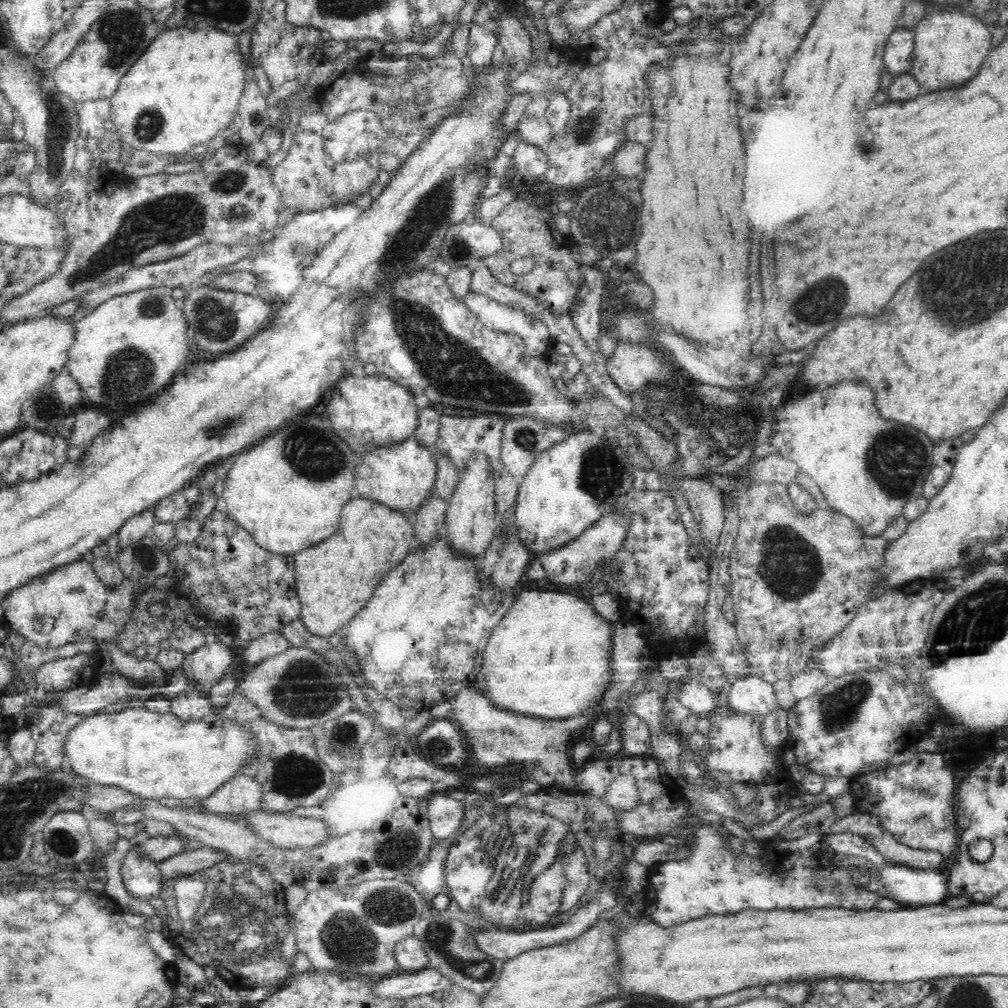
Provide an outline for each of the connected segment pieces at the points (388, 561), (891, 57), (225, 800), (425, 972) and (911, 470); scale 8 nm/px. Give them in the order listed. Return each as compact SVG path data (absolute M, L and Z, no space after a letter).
M352 498L344 506L344 516L340 520L340 534L344 538L328 538L314 548L306 548L294 555L296 590L302 603L299 618L310 633L335 640L345 627L344 624L352 620L364 608L364 604L372 598L372 592L376 590L380 580L386 576L386 572L392 570L396 564L400 564L404 556L408 556L410 544L414 540L414 530L410 520L414 520L414 515L408 512L392 509L388 505L384 506L381 502L369 498L366 500Z
M909 23L904 24L906 30L896 30L886 46L886 54L884 54L884 64L888 68L890 74L909 73L913 59L912 53L914 48L913 30Z
M237 774L197 807L225 817L241 817L252 811L264 810L263 796L263 786L255 778Z
M428 966L420 971L399 971L389 976L380 977L374 989L379 993L379 996L407 999L420 994L439 995L452 984L454 984L453 980L447 978L439 970Z
M844 380L826 388L826 392L812 392L792 404L786 404L784 408L779 407L769 430L774 450L780 448L778 452L793 460L802 474L816 482L814 488L822 490L819 497L828 500L824 504L830 504L836 512L852 518L872 536L891 534L900 526L904 506L908 501L923 496L925 480L933 467L936 442L912 426L900 426L896 420L884 420L876 408L874 390L858 380Z

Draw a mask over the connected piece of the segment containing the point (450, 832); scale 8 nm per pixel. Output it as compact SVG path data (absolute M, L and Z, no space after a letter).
M437 787L431 794L428 814L436 842L443 849L458 845L460 825L465 815L463 802L444 795L442 787Z

